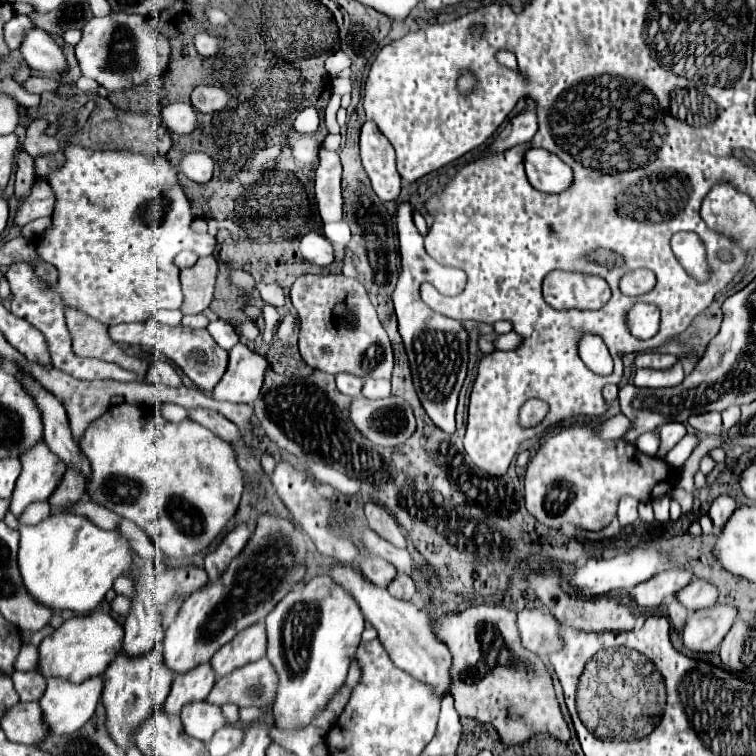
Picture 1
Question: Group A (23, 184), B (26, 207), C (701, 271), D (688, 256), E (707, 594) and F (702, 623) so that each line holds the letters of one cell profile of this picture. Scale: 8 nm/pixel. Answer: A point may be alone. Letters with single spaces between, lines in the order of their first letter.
A
B
C D
E
F

